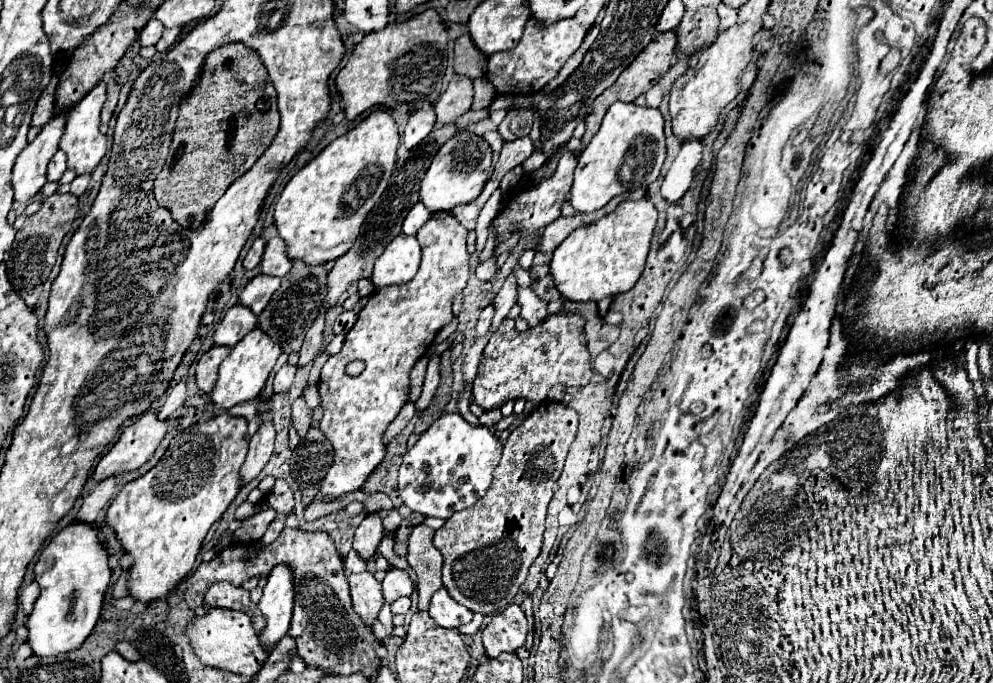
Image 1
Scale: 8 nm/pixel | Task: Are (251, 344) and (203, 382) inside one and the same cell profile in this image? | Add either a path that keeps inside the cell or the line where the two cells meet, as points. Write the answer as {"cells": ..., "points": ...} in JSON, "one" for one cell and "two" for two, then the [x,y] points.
{"cells":"two","points":[[208,395],[217,383],[221,362],[229,356],[231,348]]}

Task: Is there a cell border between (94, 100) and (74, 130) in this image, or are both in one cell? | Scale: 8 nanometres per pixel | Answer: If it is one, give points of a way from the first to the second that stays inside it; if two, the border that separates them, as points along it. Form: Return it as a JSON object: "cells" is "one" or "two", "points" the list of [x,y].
{"cells":"one","points":[[83,116]]}

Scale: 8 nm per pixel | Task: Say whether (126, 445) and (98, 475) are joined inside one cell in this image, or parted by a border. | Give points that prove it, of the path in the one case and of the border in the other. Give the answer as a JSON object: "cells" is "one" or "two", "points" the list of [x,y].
{"cells":"one","points":[[113,457]]}

